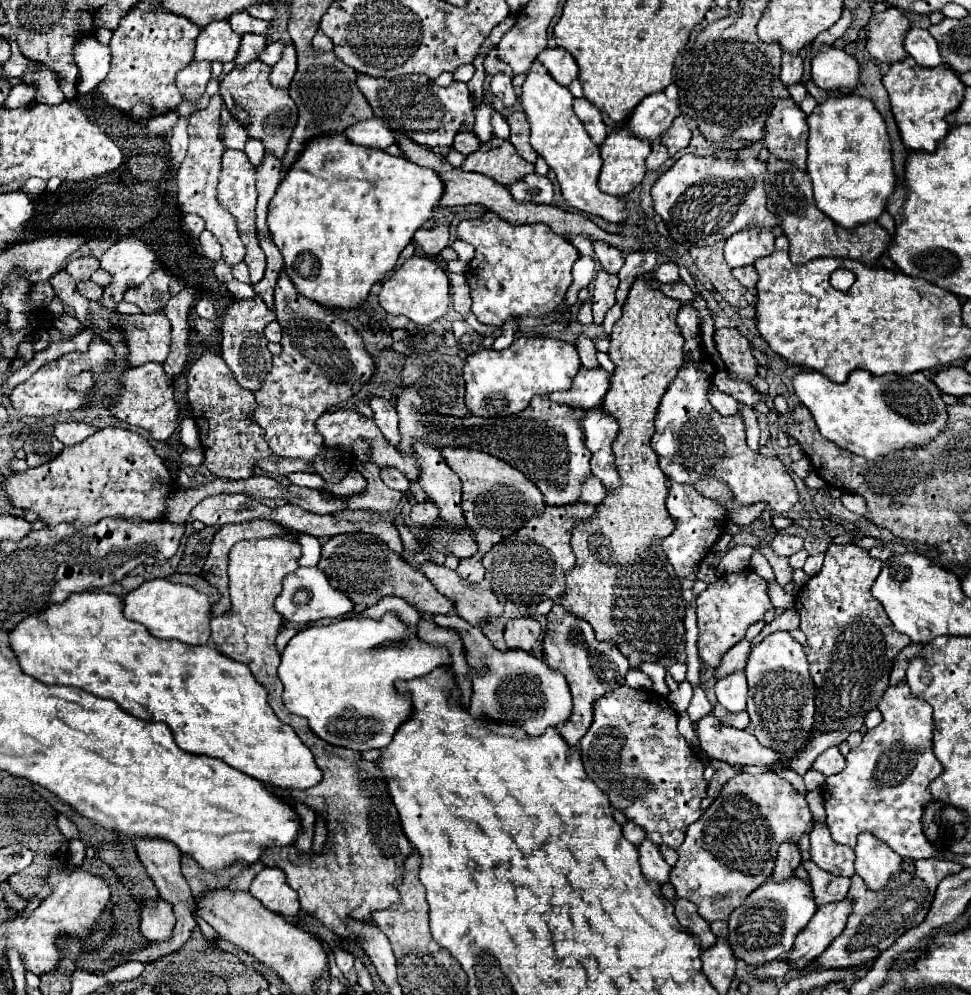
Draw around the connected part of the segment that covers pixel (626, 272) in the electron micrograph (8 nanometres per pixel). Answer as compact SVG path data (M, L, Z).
M652 250L634 252L634 254L626 256L626 262L624 262L622 270L618 272L620 286L618 286L618 292L616 292L616 302L620 306L624 304L634 278L640 276L640 274L650 274L654 270L654 266L656 266L656 252L652 252Z

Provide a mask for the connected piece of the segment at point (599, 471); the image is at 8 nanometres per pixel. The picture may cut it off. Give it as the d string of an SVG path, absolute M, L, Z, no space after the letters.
M602 406L590 408L586 416L580 420L584 430L584 444L590 450L590 466L592 476L598 478L608 492L618 488L620 476L614 468L614 456L612 456L612 442L618 434L618 422L608 416Z

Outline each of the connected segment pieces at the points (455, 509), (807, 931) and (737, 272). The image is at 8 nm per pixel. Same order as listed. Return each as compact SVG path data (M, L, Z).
M422 442L414 444L414 452L422 468L418 484L428 494L428 498L438 504L440 518L446 520L446 524L454 524L454 528L464 528L462 484L456 472L452 472L446 460L442 460L438 450L432 450Z
M844 898L818 908L810 924L806 924L806 928L796 936L794 950L788 956L794 968L800 970L804 964L814 960L844 930L852 904L850 898Z
M752 264L734 268L734 278L736 278L742 286L746 286L748 290L754 290L754 286L756 286L756 282L758 282L758 274L756 274L756 270L754 270Z

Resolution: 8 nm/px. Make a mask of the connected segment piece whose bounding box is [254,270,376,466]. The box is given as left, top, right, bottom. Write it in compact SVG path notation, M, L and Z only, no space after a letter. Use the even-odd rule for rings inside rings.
M286 270L280 272L276 288L274 288L274 312L276 312L278 324L282 326L282 342L280 342L282 352L278 356L274 356L272 370L264 378L262 388L256 392L258 408L254 412L254 420L264 428L266 442L270 444L270 448L276 456L300 458L312 466L316 456L322 450L322 436L316 434L314 422L318 420L320 414L340 406L344 400L358 394L360 386L366 384L370 380L370 376L374 376L376 366L374 366L374 360L370 358L370 354L364 350L362 338L356 334L356 330L348 322L334 316L334 312L330 308L326 308L314 300L306 300L306 296L302 296L294 288L290 276L286 276Z

